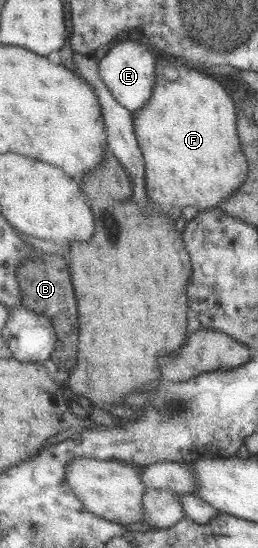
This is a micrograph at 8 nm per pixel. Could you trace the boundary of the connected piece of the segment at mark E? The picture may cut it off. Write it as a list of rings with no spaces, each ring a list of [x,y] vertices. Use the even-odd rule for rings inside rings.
[[[126,39],[112,47],[99,64],[100,78],[110,88],[112,95],[122,106],[133,113],[140,111],[154,96],[157,87],[158,53],[148,43],[142,45],[137,40]]]

